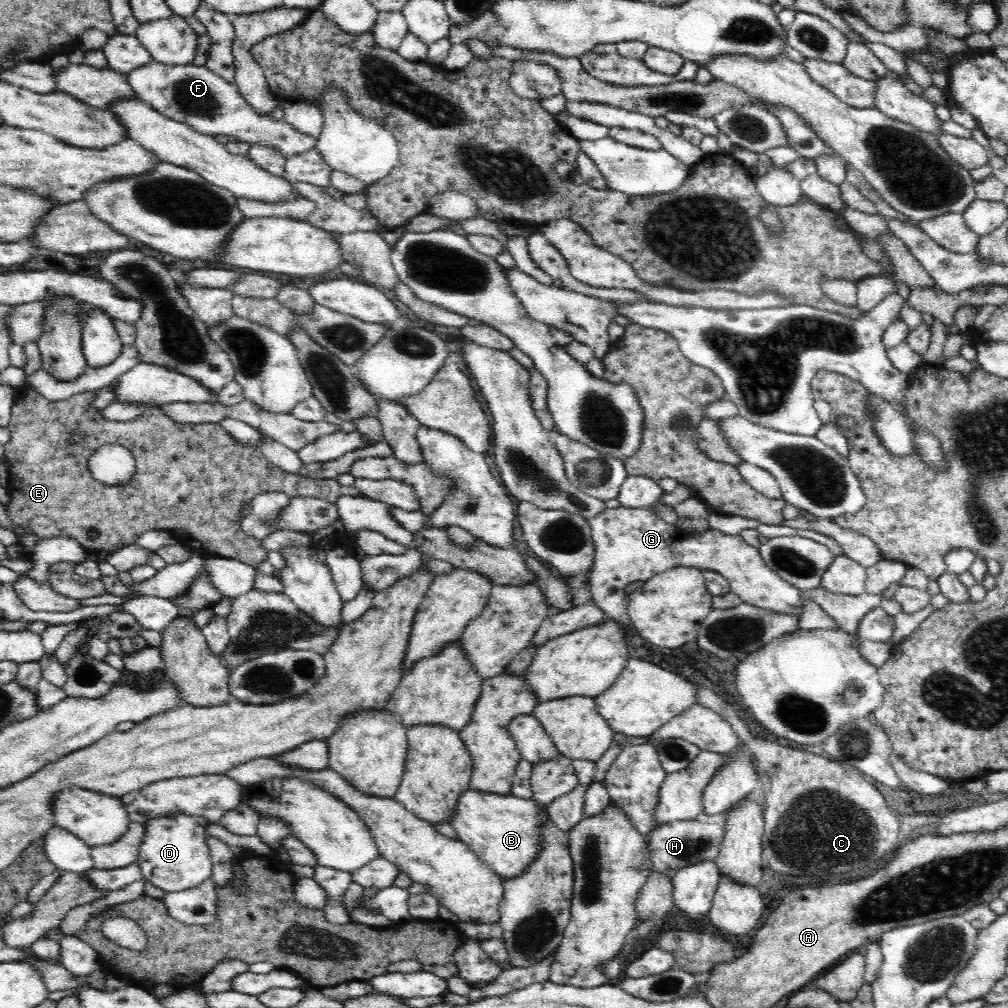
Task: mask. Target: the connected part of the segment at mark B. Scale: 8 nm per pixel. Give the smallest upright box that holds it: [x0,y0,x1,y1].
[451,787,549,881]

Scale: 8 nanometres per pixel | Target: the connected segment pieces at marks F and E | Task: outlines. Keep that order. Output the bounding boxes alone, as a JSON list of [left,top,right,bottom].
[[126,62,317,158],[3,388,362,570]]

